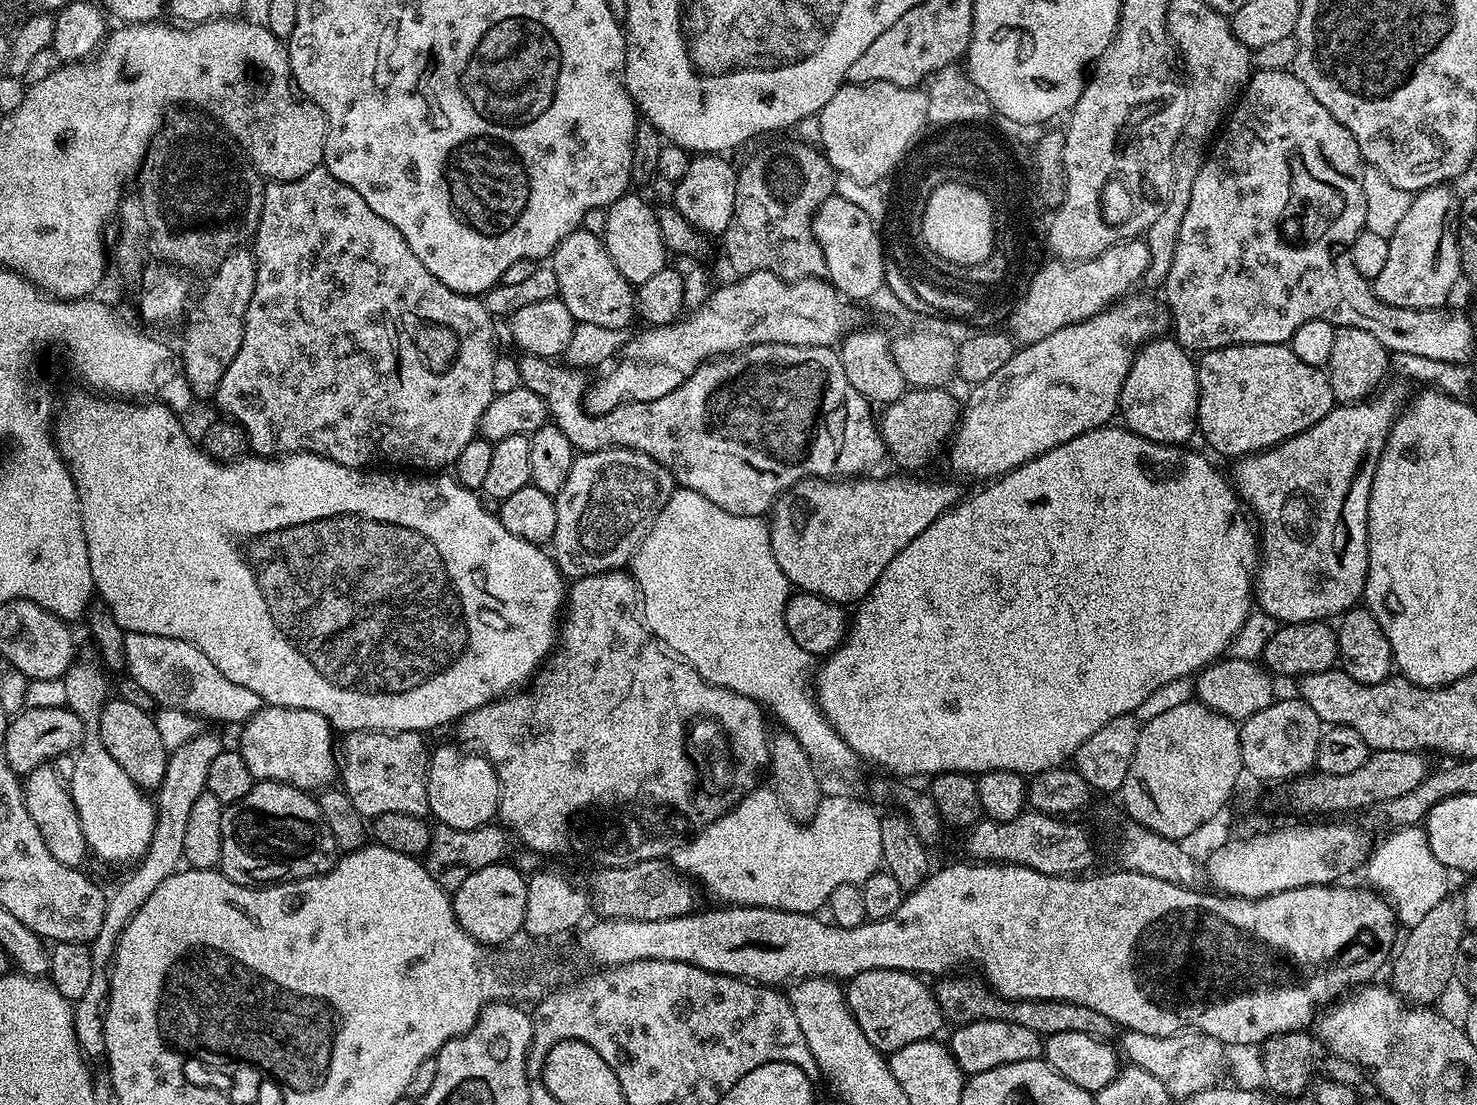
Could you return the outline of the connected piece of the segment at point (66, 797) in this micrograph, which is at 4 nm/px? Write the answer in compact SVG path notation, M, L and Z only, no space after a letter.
M41 766L23 777L26 810L30 810L30 818L34 818L38 830L42 830L42 838L46 846L50 846L50 854L54 854L54 858L58 858L62 866L80 868L83 865L84 854L88 854L90 849L84 841L84 831L69 785L65 781L63 784L59 774L52 768L55 767Z

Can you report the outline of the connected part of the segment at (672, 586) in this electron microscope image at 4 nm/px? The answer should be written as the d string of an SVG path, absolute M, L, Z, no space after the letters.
M677 487L630 561L630 575L636 582L642 619L667 651L686 661L706 682L742 694L769 713L774 712L823 773L823 791L827 795L863 797L866 784L863 779L860 781L862 761L824 718L809 688L814 657L798 646L787 632L783 614L790 597L790 585L774 559L768 529L769 525L761 517L730 514L722 510L722 506L714 506L710 498L689 488Z

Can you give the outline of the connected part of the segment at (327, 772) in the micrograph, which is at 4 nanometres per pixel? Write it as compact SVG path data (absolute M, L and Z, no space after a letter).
M262 706L250 717L243 721L240 732L240 745L238 751L241 758L250 766L250 774L253 781L273 780L289 784L295 788L305 790L323 790L333 783L338 776L338 748L332 745L334 729L322 714L314 710L302 710L301 708L274 708Z

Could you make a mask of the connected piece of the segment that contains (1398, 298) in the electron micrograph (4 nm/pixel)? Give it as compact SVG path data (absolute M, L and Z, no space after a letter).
M1435 184L1433 188L1427 188L1415 193L1410 204L1410 210L1406 212L1402 222L1398 222L1398 230L1388 237L1390 254L1382 269L1382 274L1371 281L1376 297L1395 308L1442 308L1449 303L1448 295L1456 284L1456 279L1461 279L1460 270L1460 236L1458 221L1460 219L1461 197L1456 196L1452 186L1448 184Z

